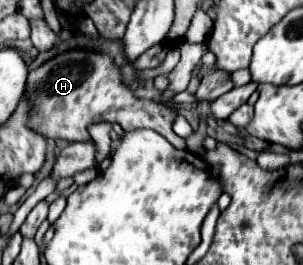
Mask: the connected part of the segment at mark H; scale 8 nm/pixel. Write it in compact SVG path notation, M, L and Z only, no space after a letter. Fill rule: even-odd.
M67 51L47 61L45 65L33 69L27 77L25 97L33 101L33 113L29 125L51 139L67 139L67 141L89 141L87 127L99 121L115 121L125 131L131 129L153 129L163 135L177 149L185 149L185 143L173 131L173 121L179 115L177 109L139 99L131 93L131 89L121 81L119 67L103 53L89 51Z

